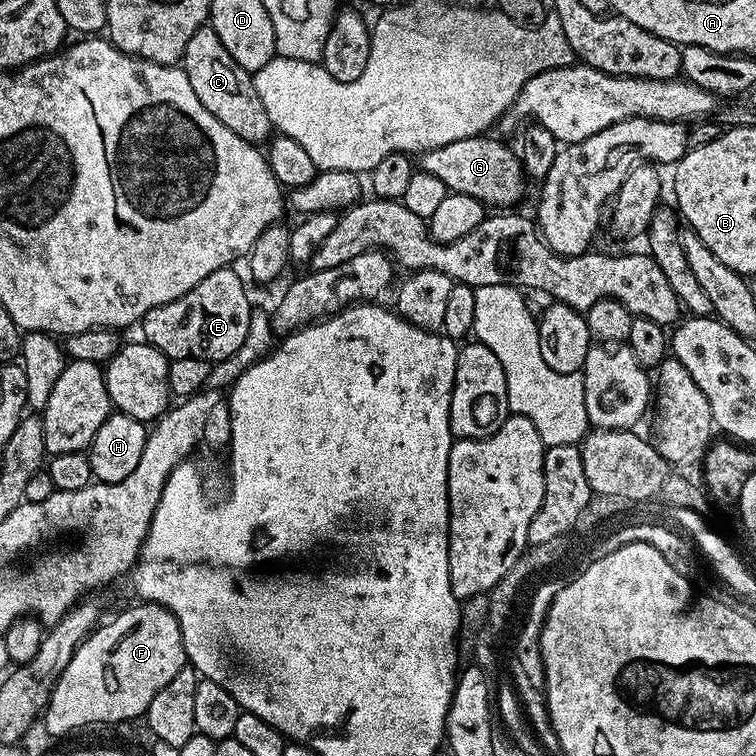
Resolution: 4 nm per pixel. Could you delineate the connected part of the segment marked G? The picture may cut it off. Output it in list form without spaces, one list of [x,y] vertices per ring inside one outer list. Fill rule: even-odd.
[[[491,135],[467,136],[458,142],[450,142],[450,146],[438,146],[434,150],[423,153],[419,157],[420,164],[440,184],[445,184],[448,192],[458,194],[470,194],[472,198],[478,198],[485,206],[492,204],[504,204],[500,206],[512,206],[516,199],[524,192],[524,180],[526,173],[523,163],[515,151],[512,152],[500,140],[491,140]]]

